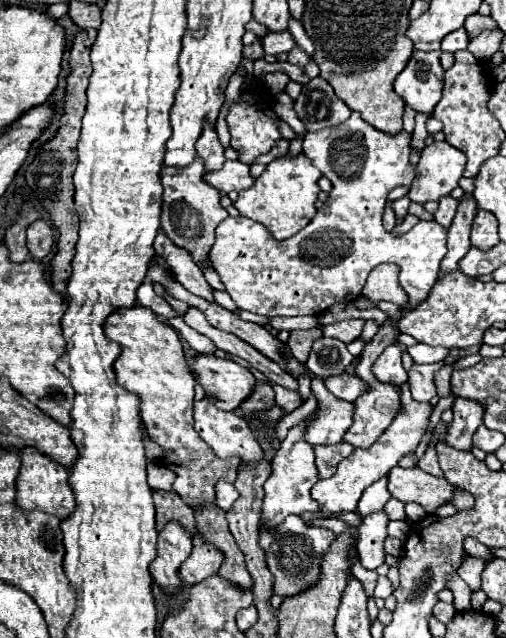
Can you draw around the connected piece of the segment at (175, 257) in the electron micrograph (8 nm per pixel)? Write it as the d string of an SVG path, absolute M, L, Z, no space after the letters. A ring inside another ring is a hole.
M163 232L157 234L153 246L155 246L155 254L169 264L177 282L181 282L195 296L213 300L211 286L205 282L199 266L195 266L193 256L189 256L189 252L185 252L185 248L177 248L169 238L165 238Z

